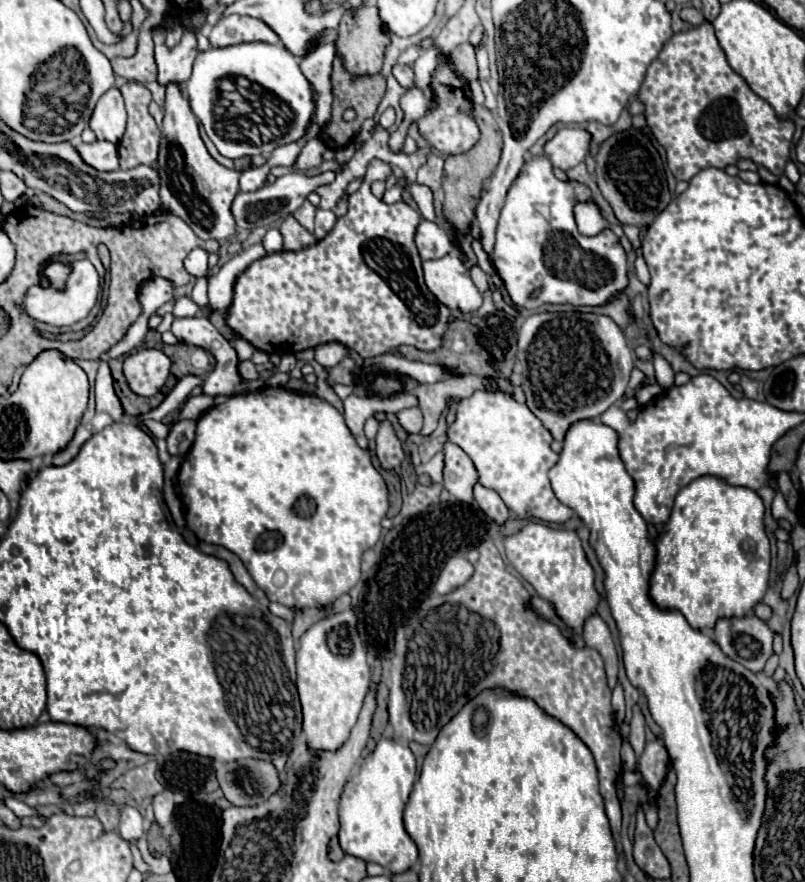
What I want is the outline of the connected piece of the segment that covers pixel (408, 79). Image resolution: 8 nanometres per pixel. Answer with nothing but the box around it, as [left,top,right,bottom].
[392,65,414,89]

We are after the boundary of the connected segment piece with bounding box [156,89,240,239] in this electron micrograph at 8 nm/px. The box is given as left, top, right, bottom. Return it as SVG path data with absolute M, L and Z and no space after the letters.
M166 89L162 139L156 169L160 171L162 205L170 213L182 217L200 239L228 239L230 235L236 233L236 221L232 217L232 201L240 191L238 187L240 173L222 167L210 157L198 133L198 119L194 117L180 89Z

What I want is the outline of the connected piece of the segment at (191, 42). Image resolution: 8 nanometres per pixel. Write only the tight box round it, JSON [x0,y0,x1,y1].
[154,29,198,87]

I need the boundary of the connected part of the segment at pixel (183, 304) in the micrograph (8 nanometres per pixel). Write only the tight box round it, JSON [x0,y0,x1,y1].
[172,297,200,317]

